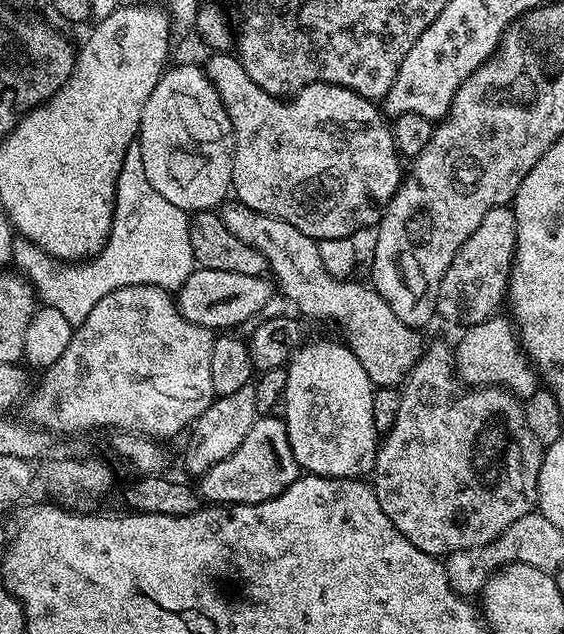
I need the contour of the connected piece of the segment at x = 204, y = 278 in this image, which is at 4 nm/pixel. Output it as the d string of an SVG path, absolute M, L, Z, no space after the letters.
M196 268L176 291L176 301L178 311L192 324L207 326L215 332L226 332L231 328L238 328L234 326L248 321L253 314L261 315L264 304L267 304L271 295L272 282L269 277L240 276L236 272Z

